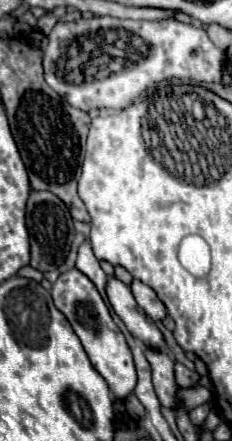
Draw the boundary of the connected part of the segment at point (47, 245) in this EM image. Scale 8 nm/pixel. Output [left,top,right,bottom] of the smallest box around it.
[27,191,75,273]

